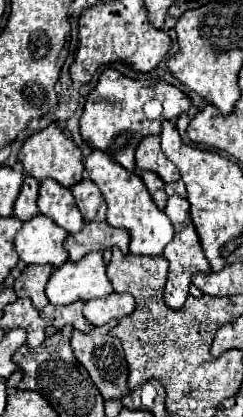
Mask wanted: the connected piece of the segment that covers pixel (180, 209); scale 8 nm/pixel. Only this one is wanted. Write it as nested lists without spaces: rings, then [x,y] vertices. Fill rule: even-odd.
[[[172,195],[168,197],[168,205],[166,205],[166,211],[164,211],[172,225],[174,225],[174,239],[166,245],[164,249],[164,257],[170,261],[170,271],[168,271],[168,283],[166,283],[166,289],[164,289],[164,301],[168,307],[172,309],[180,309],[184,303],[186,303],[186,297],[188,297],[188,287],[190,287],[190,281],[192,281],[192,275],[198,273],[198,271],[212,271],[210,269],[210,263],[208,259],[204,257],[202,253],[202,247],[200,247],[200,241],[198,241],[198,235],[196,235],[196,229],[190,221],[190,211],[188,211],[188,201],[180,195]]]

